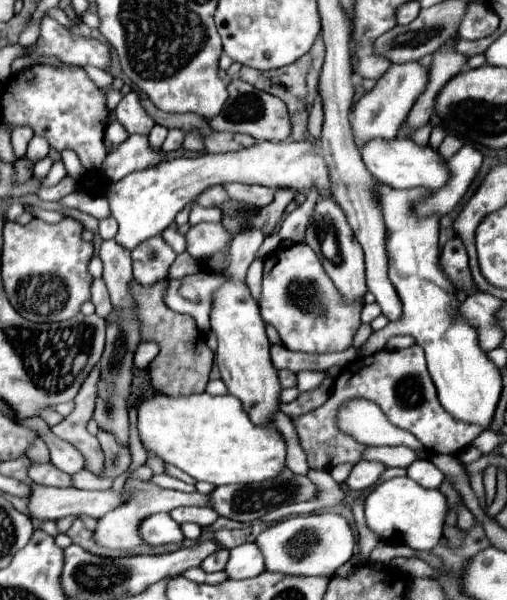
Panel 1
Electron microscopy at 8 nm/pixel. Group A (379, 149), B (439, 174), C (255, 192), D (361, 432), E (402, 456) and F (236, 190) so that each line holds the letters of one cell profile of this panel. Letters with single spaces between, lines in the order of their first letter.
A B
C F
D
E

